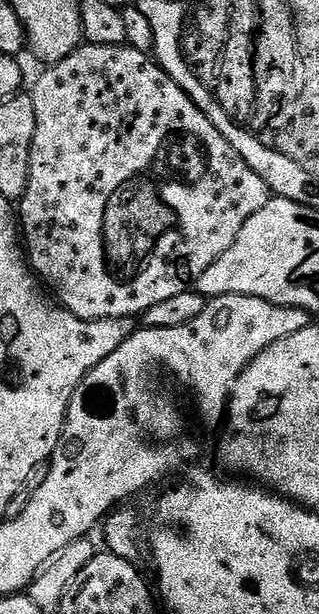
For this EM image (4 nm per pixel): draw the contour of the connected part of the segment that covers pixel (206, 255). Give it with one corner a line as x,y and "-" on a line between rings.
82,44
73,54
66,56
66,60
51,63
45,70
48,71
30,87
36,123
34,124
34,140
30,148
30,176
26,184
26,192
18,200
18,226
22,231
22,242
26,247
26,257
37,279
51,291
55,301
63,306
65,310
69,310
74,316
78,316
87,322
90,320
106,320
107,318
135,319
135,314
136,317
143,315
144,311
154,308
154,304
162,304
162,300
170,300
170,296
178,296
178,292
186,292
189,288
195,287
196,281
202,276
202,272
206,272
206,268
210,268
210,264
214,264
214,260
218,260
218,256
222,256
222,252
226,252
226,248
230,248
230,244
234,244
234,240
238,240
238,232
242,232
242,224
246,224
246,220
250,220
250,216
254,216
254,212
266,208
270,197
268,185
266,180
262,180
262,176
258,176
258,172
254,172
254,168
250,168
250,164
246,164
246,160
242,160
242,156
229,144
226,136
222,136
222,132
218,132
218,128
214,128
214,124
210,124
208,117
196,106
196,101
160,67
159,62
153,60
147,54
138,52
133,46
127,44
123,46
90,46

